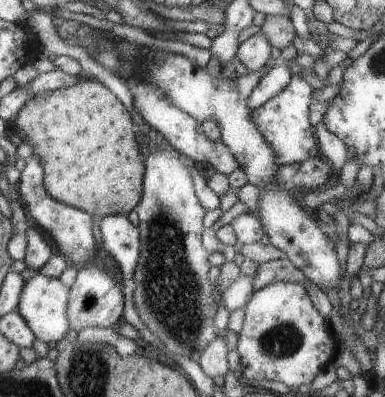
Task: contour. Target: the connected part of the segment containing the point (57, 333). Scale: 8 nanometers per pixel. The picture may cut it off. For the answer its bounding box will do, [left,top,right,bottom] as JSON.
[17,273,69,346]

